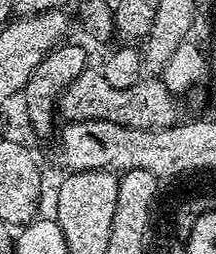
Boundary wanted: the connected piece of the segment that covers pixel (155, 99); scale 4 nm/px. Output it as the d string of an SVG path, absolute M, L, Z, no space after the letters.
M88 68L65 88L65 92L59 97L57 110L64 114L67 122L116 122L129 128L141 128L142 130L161 130L167 122L175 117L175 102L168 97L171 89L158 77L144 77L137 84L129 88L113 88L109 80L98 69Z

